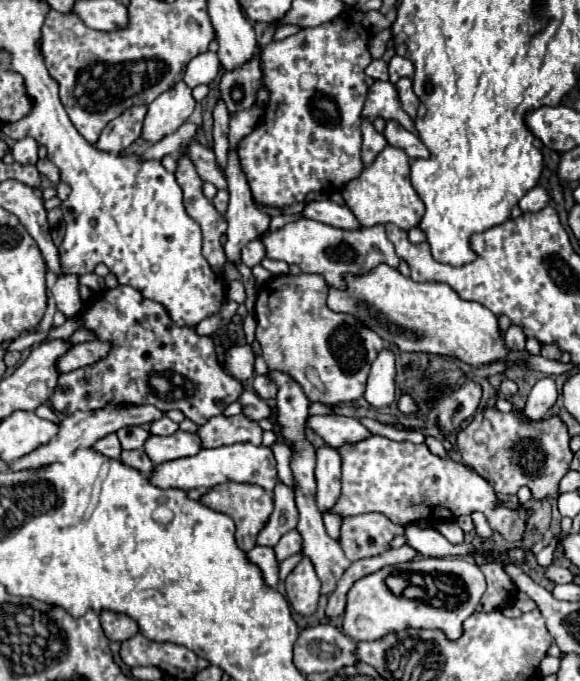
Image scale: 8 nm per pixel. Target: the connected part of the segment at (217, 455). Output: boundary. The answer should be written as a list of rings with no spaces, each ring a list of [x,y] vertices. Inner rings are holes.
[[[235,443],[227,447],[217,447],[217,449],[201,449],[193,457],[183,457],[183,459],[173,459],[163,465],[157,465],[151,483],[157,487],[177,487],[183,491],[189,489],[211,489],[215,485],[227,483],[227,481],[237,481],[237,483],[255,483],[263,487],[267,493],[273,491],[277,483],[277,469],[275,469],[275,457],[273,451],[265,445],[251,445],[251,443]]]

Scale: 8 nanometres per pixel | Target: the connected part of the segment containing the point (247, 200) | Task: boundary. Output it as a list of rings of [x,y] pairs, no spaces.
[[[237,147],[229,149],[229,161],[225,167],[225,177],[229,181],[227,191],[231,195],[229,209],[225,211],[225,219],[229,223],[225,253],[231,263],[239,261],[241,247],[253,239],[259,239],[271,223],[271,217],[255,207],[249,183],[243,175],[243,169],[239,167],[239,157],[235,155],[235,151]]]

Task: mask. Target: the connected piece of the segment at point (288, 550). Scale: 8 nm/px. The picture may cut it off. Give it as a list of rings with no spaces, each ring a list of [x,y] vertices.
[[[289,531],[289,533],[285,533],[281,539],[279,539],[279,543],[275,545],[275,557],[277,557],[277,561],[281,563],[281,561],[285,561],[289,555],[293,555],[293,553],[299,553],[301,551],[301,535],[299,535],[299,531]]]

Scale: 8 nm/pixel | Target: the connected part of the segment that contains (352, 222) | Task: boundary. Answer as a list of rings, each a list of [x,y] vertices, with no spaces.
[[[311,201],[305,211],[305,217],[315,219],[319,223],[337,227],[337,229],[359,229],[361,223],[355,219],[355,215],[351,213],[349,207],[345,205],[337,205],[333,201]]]

